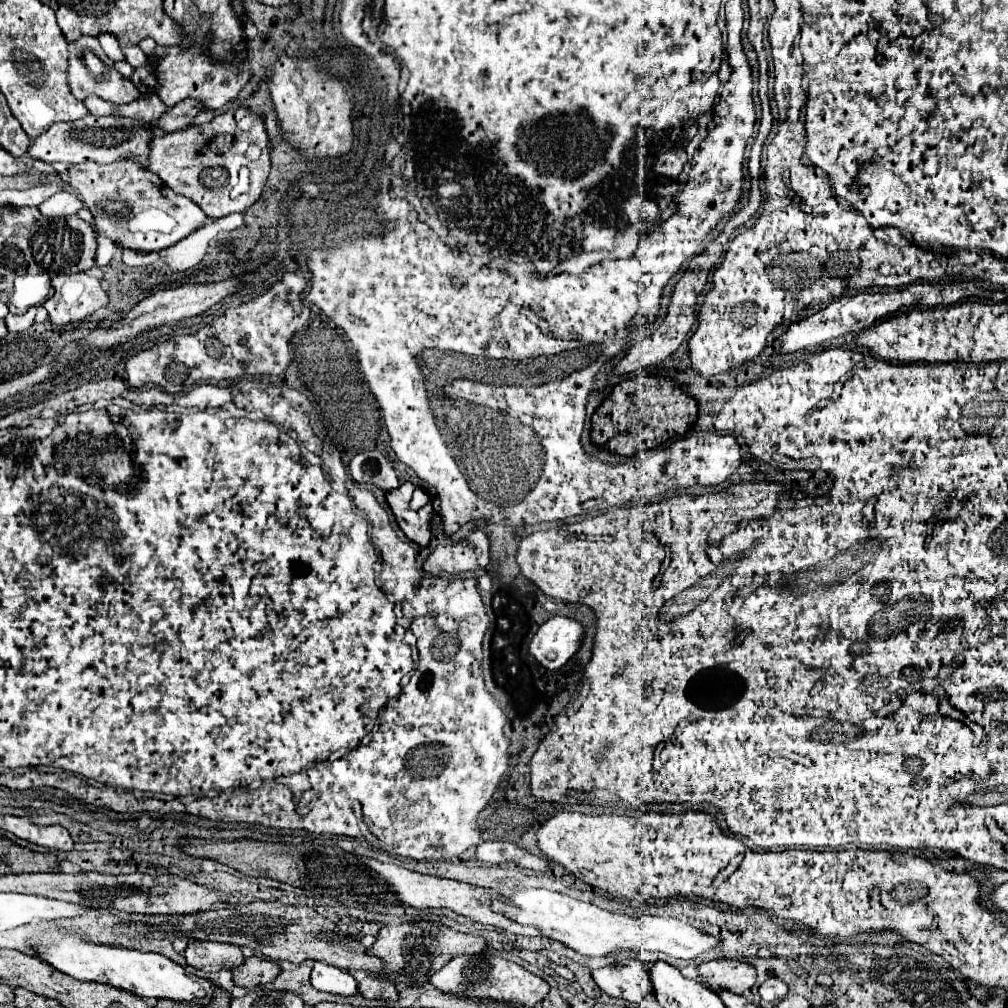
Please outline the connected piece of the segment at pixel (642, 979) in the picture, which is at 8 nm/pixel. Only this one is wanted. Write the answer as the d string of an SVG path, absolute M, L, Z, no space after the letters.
M634 957L620 959L616 965L592 969L592 979L604 993L632 1003L640 1003L646 993L652 993L650 973L644 963Z

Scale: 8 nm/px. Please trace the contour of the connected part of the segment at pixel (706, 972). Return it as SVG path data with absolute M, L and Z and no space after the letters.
M720 959L720 961L708 961L698 965L698 975L702 977L704 985L712 989L730 989L736 995L742 995L752 989L756 983L756 969L754 965L746 961L734 961L734 959Z

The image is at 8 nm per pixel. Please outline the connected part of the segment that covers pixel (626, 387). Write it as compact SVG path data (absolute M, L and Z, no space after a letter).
M630 377L618 383L592 415L592 441L618 455L636 455L672 437L684 435L698 419L698 403L670 377Z

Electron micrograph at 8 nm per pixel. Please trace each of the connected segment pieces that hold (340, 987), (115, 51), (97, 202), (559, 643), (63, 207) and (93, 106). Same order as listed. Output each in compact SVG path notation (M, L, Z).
M322 961L314 963L310 983L318 991L330 991L330 993L338 993L338 995L356 995L356 991L358 991L356 979L350 973L334 967L334 965L326 965Z
M100 33L100 35L96 35L96 37L98 37L104 53L106 53L110 59L114 59L114 61L124 59L124 55L122 55L122 51L120 51L120 47L118 47L118 41L116 41L116 37L114 37L112 33Z
M116 161L110 165L72 165L68 169L68 179L70 187L78 189L84 205L94 215L94 227L122 249L160 253L200 229L208 219L192 199L174 193L162 183L162 179L136 163Z
M554 615L540 625L530 641L530 653L546 667L560 669L580 649L584 625L578 619Z
M58 191L56 195L48 197L44 203L38 205L40 213L46 217L66 217L66 215L74 215L78 209L82 207L82 201L68 193L68 191Z
M96 95L86 97L86 99L84 99L84 105L86 105L86 109L88 109L90 113L94 113L94 115L110 115L110 113L112 113L112 107L110 107L104 99L98 99Z

